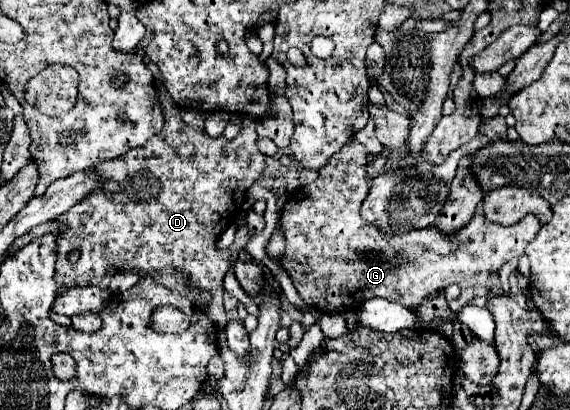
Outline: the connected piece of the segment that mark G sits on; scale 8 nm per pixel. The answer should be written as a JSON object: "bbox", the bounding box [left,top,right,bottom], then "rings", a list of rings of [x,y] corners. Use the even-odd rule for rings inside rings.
{"bbox":[282,138,542,314],"rings":[[[352,138],[330,162],[318,170],[318,178],[312,184],[306,184],[292,200],[286,202],[282,212],[282,228],[286,234],[286,252],[282,266],[288,272],[288,276],[294,282],[294,288],[298,290],[300,298],[314,306],[316,310],[322,310],[324,314],[336,312],[340,306],[354,308],[362,304],[366,298],[382,296],[390,302],[398,302],[406,308],[416,308],[426,294],[440,292],[450,284],[460,284],[462,280],[470,278],[474,272],[492,272],[500,270],[500,266],[508,260],[520,258],[524,254],[524,248],[536,238],[538,230],[542,228],[542,222],[534,218],[534,214],[524,216],[518,224],[512,226],[498,226],[490,222],[486,216],[474,216],[466,228],[460,230],[460,234],[454,236],[442,236],[438,230],[412,230],[406,234],[394,234],[386,236],[378,232],[372,224],[364,222],[360,216],[360,206],[364,198],[368,196],[368,176],[366,176],[366,164],[368,154],[364,146]]]}

